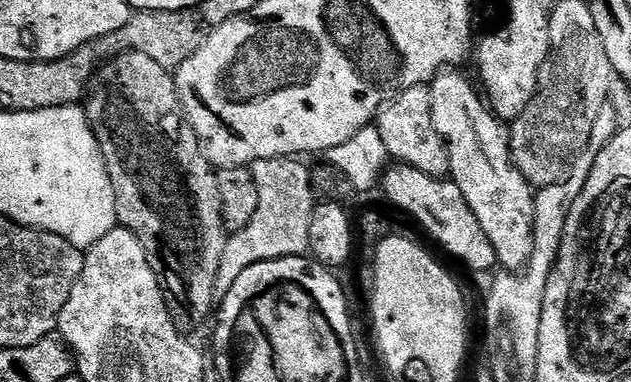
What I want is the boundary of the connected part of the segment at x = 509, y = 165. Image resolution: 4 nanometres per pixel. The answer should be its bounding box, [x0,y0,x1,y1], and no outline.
[432,69,534,273]

